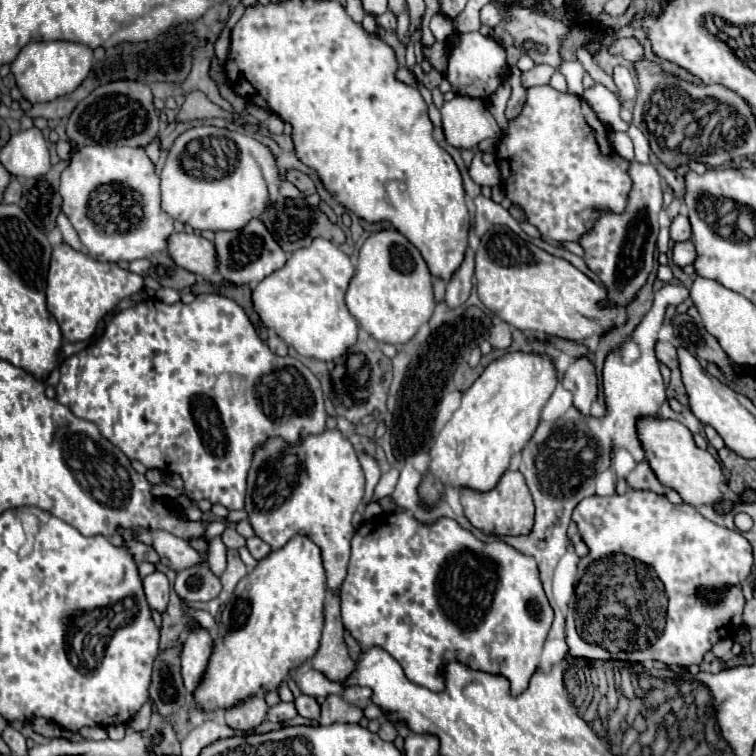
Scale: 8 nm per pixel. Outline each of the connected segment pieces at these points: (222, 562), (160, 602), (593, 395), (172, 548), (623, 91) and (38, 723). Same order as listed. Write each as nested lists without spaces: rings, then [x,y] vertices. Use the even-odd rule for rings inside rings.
[[[220,536],[212,538],[210,546],[212,546],[212,572],[220,576],[226,568],[226,546],[224,546]]]
[[[154,572],[150,576],[144,578],[144,594],[146,594],[146,602],[152,610],[158,610],[160,614],[166,612],[168,606],[168,578],[162,572]]]
[[[580,358],[568,368],[564,376],[564,388],[572,392],[574,408],[578,408],[584,416],[592,416],[590,408],[598,398],[598,384],[594,366],[588,358]]]
[[[136,530],[136,536],[140,542],[150,542],[156,548],[156,552],[160,554],[160,562],[174,572],[182,572],[186,568],[206,562],[206,558],[202,558],[202,554],[198,554],[186,540],[172,536],[168,532]]]
[[[616,66],[612,72],[612,78],[618,88],[618,100],[622,104],[630,104],[636,98],[636,82],[634,82],[632,70],[628,70],[624,66]]]
[[[36,718],[36,720],[32,720],[30,724],[32,724],[32,730],[34,730],[36,734],[42,734],[42,736],[46,736],[46,738],[60,738],[60,736],[62,736],[62,730],[60,730],[54,722],[50,722],[50,720],[46,720],[46,718]]]

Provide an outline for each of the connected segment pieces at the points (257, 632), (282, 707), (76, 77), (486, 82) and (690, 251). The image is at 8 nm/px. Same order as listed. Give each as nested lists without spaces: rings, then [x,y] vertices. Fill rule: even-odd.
[[[294,536],[282,550],[274,550],[260,560],[258,566],[238,582],[232,600],[220,614],[214,650],[196,690],[192,692],[192,706],[202,712],[228,710],[260,692],[278,690],[290,672],[300,670],[316,654],[324,624],[324,598],[326,574],[322,568],[320,548],[306,536]]]
[[[280,702],[280,704],[276,704],[276,706],[272,706],[272,708],[268,710],[268,720],[274,722],[274,724],[284,724],[284,722],[292,720],[296,714],[298,714],[298,712],[296,712],[294,704]]]
[[[30,42],[20,50],[18,58],[10,64],[10,70],[28,102],[52,102],[74,92],[86,80],[92,70],[92,50],[76,42]]]
[[[480,32],[470,34],[454,34],[448,40],[448,68],[446,68],[446,80],[452,84],[452,90],[456,94],[464,96],[476,96],[482,100],[488,100],[488,96],[500,86],[508,72],[506,64],[506,52],[500,42],[496,42],[492,36],[482,36]]]
[[[692,240],[674,244],[674,248],[672,248],[672,262],[674,262],[676,266],[684,268],[684,266],[692,264],[692,262],[694,262],[694,258],[696,258],[696,250],[694,250]]]

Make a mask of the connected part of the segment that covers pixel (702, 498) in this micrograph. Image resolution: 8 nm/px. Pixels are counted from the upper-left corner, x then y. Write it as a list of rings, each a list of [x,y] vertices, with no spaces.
[[[662,418],[642,420],[638,422],[638,434],[642,438],[646,458],[654,474],[658,476],[658,480],[668,488],[674,488],[686,504],[692,504],[692,506],[712,504],[714,506],[724,498],[720,486],[726,482],[726,476],[718,460],[708,450],[702,450],[694,444],[692,432],[684,424],[676,420],[662,420]]]

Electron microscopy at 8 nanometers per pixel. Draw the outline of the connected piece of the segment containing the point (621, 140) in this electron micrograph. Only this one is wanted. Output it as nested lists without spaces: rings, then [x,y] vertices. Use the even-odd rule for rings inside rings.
[[[611,130],[610,142],[612,142],[614,150],[616,150],[620,156],[626,158],[628,161],[634,160],[634,146],[625,132]]]

